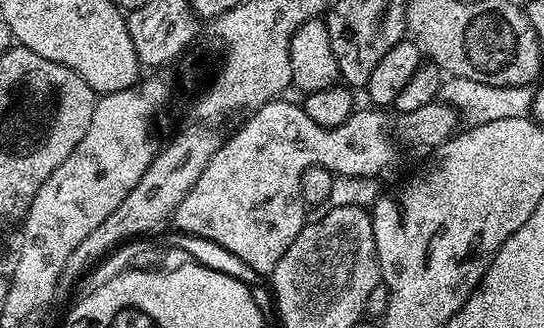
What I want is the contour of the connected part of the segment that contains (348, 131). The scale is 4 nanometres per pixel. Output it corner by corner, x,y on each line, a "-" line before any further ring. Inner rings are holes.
276,98
260,108
254,109
235,136
222,141
213,154
209,166
197,178
193,190
185,194
179,209
175,211
173,224
191,236
212,240
219,248
224,248
231,256
236,256
247,268
255,272
269,274
281,262
281,254
293,246
297,234
301,234
305,223
305,205
301,198
301,174
307,168
328,168
336,177
370,176
378,177
395,160
396,141
393,128
382,116
382,111
352,112
350,118
336,128
317,126
309,114
298,103
290,104
287,98

